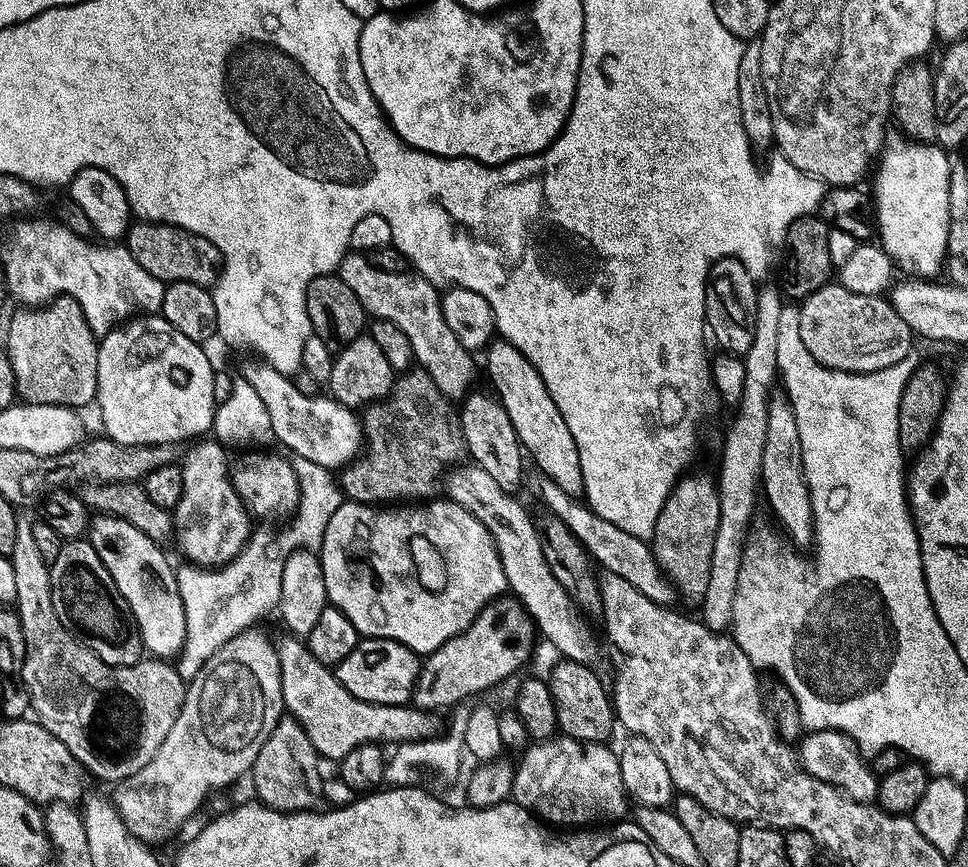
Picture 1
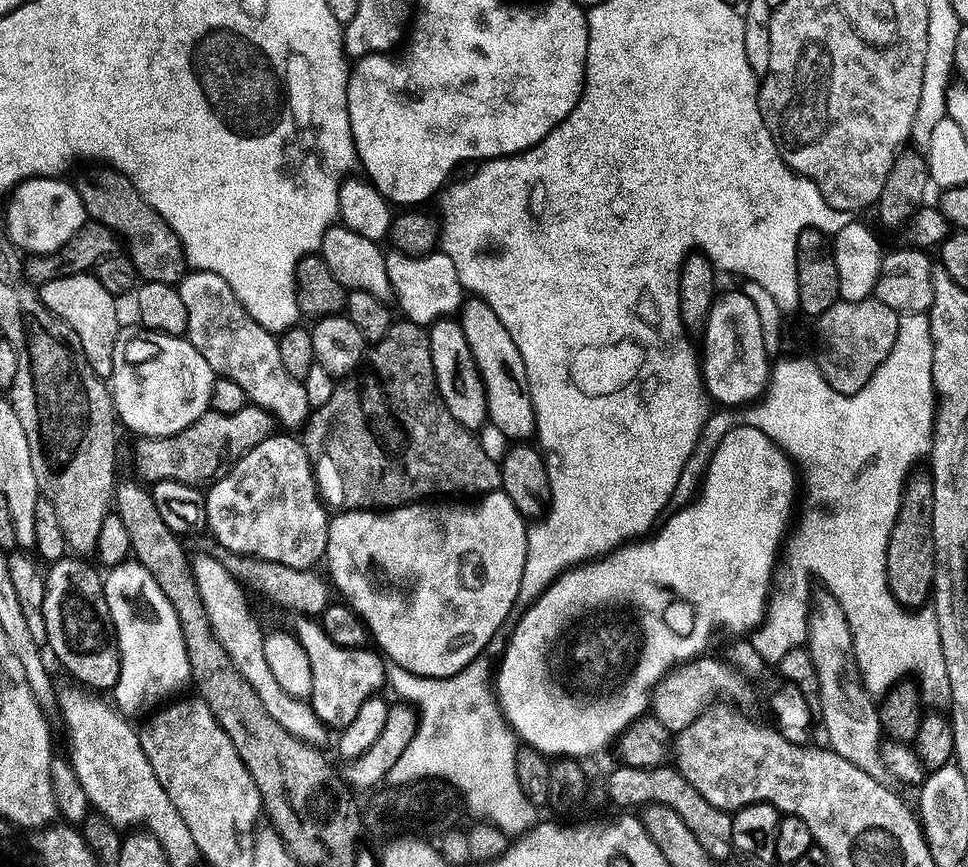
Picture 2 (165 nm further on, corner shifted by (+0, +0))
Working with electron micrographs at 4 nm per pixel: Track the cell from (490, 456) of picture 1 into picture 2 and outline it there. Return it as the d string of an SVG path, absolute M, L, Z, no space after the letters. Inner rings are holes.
M459 319L440 320L432 325L430 338L430 354L434 354L434 374L438 382L438 390L454 418L469 432L479 433L489 423L488 399L484 389L484 380L476 365L474 354L470 350L470 342L466 342L466 334L462 330Z

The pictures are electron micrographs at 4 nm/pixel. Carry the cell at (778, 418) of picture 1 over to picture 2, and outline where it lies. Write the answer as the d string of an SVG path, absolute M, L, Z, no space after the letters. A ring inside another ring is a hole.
M827 592L819 594L812 604L806 646L818 671L822 701L819 715L826 728L829 749L871 777L883 779L886 774L881 754L884 735L877 701L869 695L863 683L856 680L856 652L853 650L853 634L845 611L835 596Z

